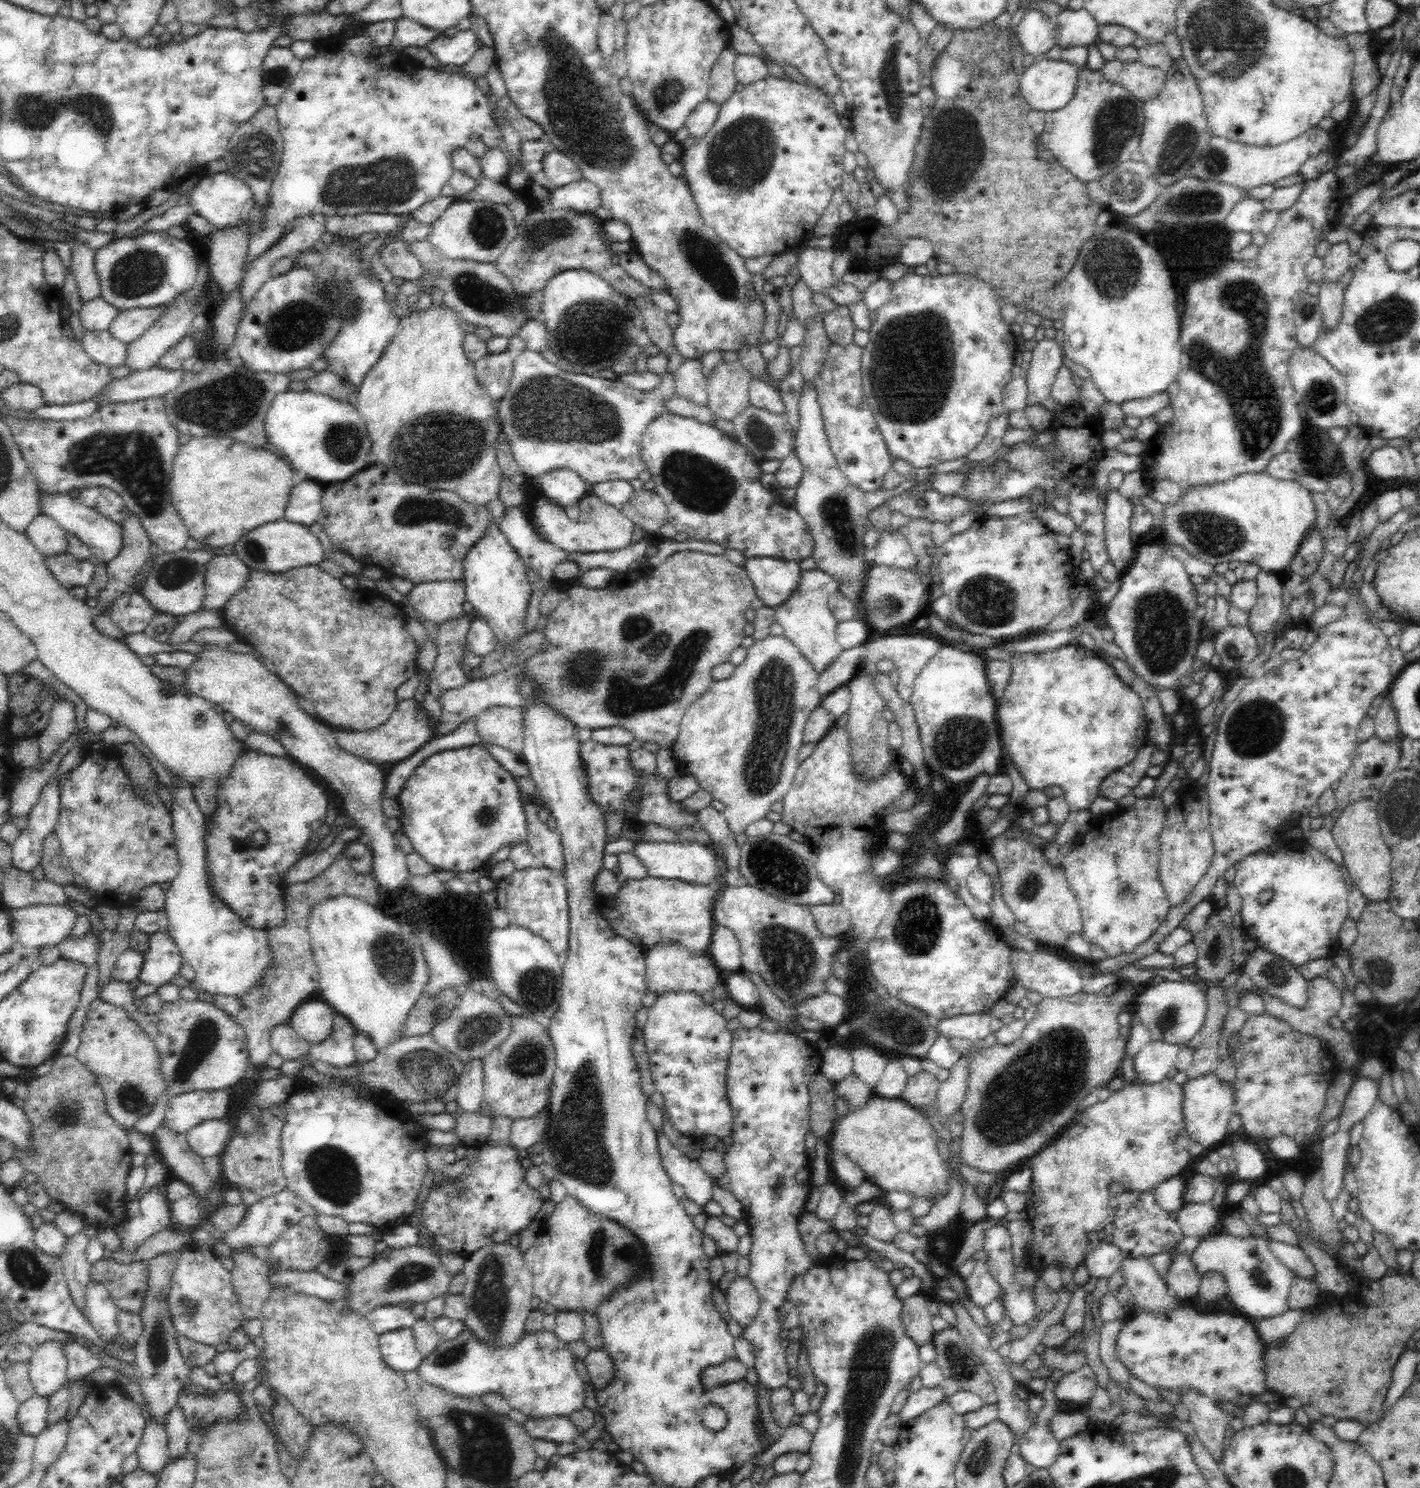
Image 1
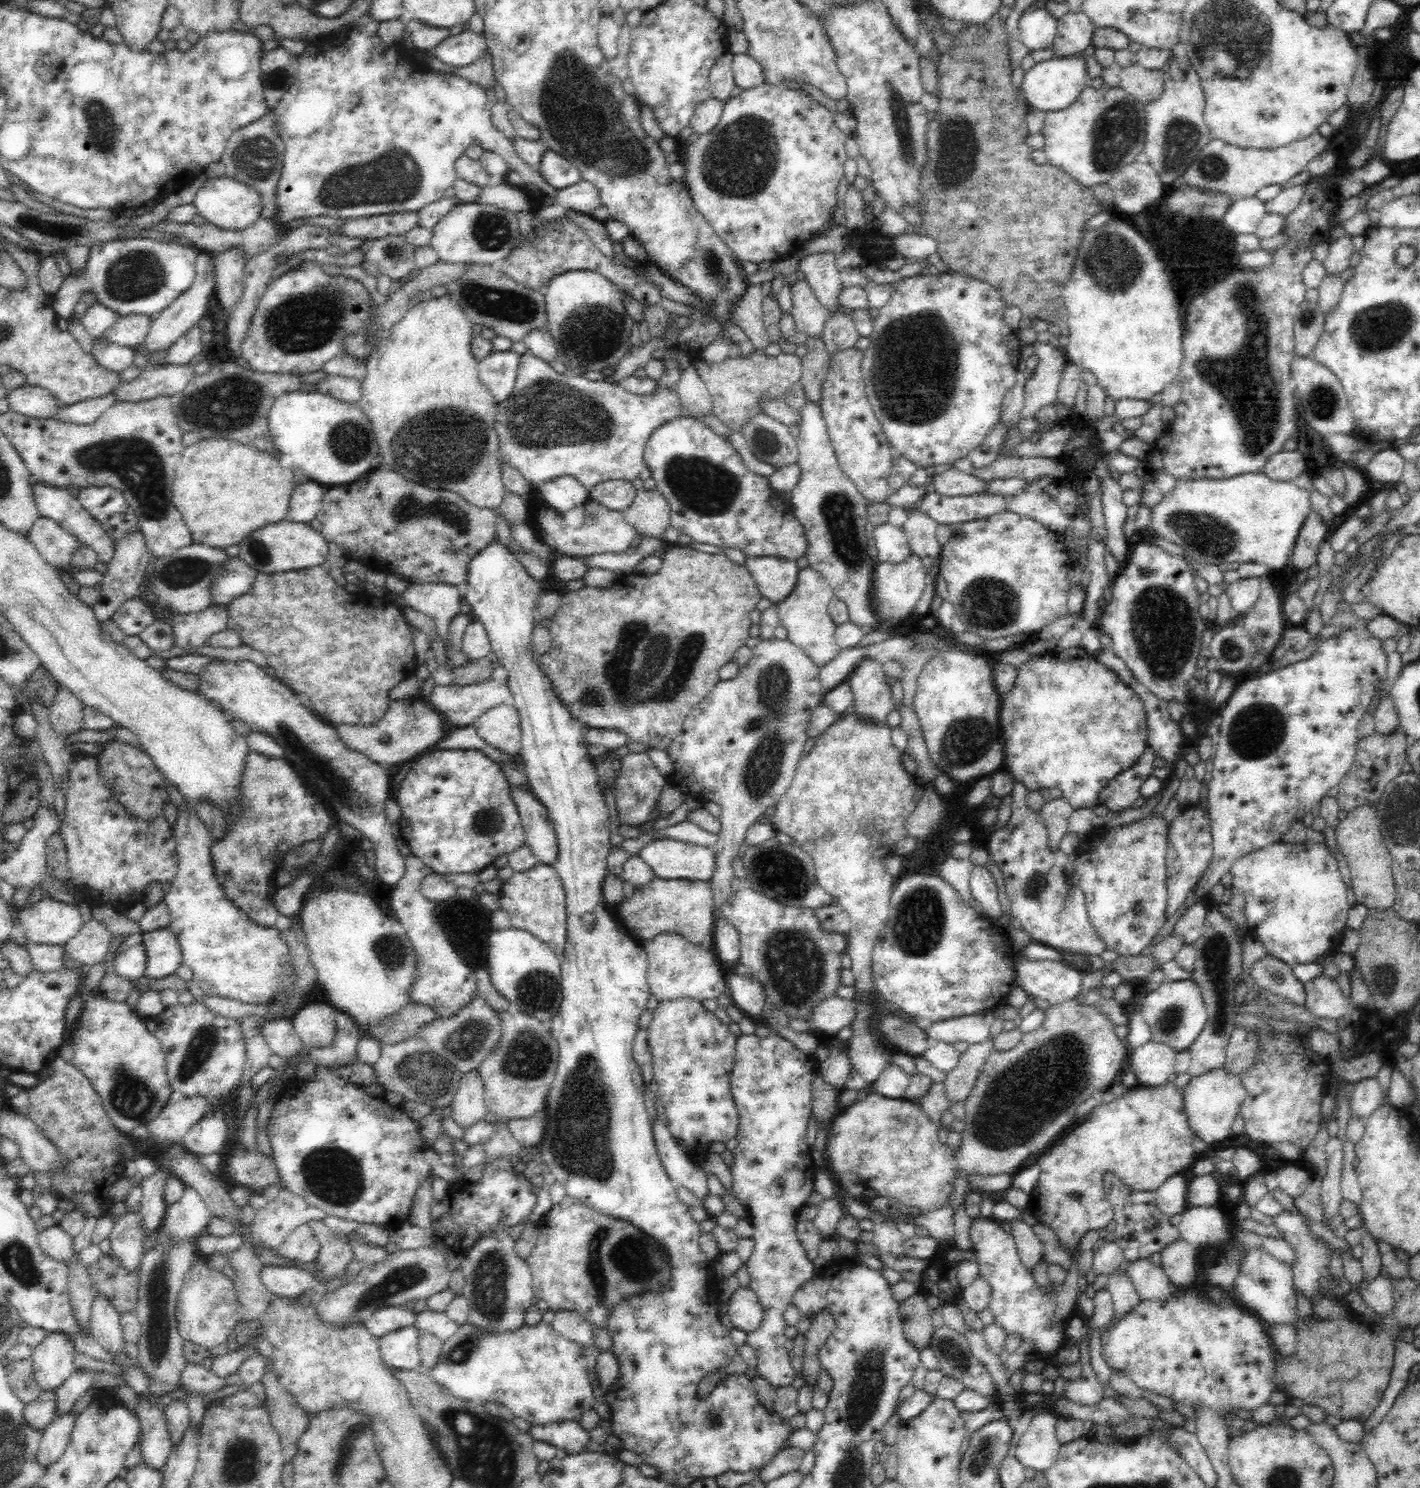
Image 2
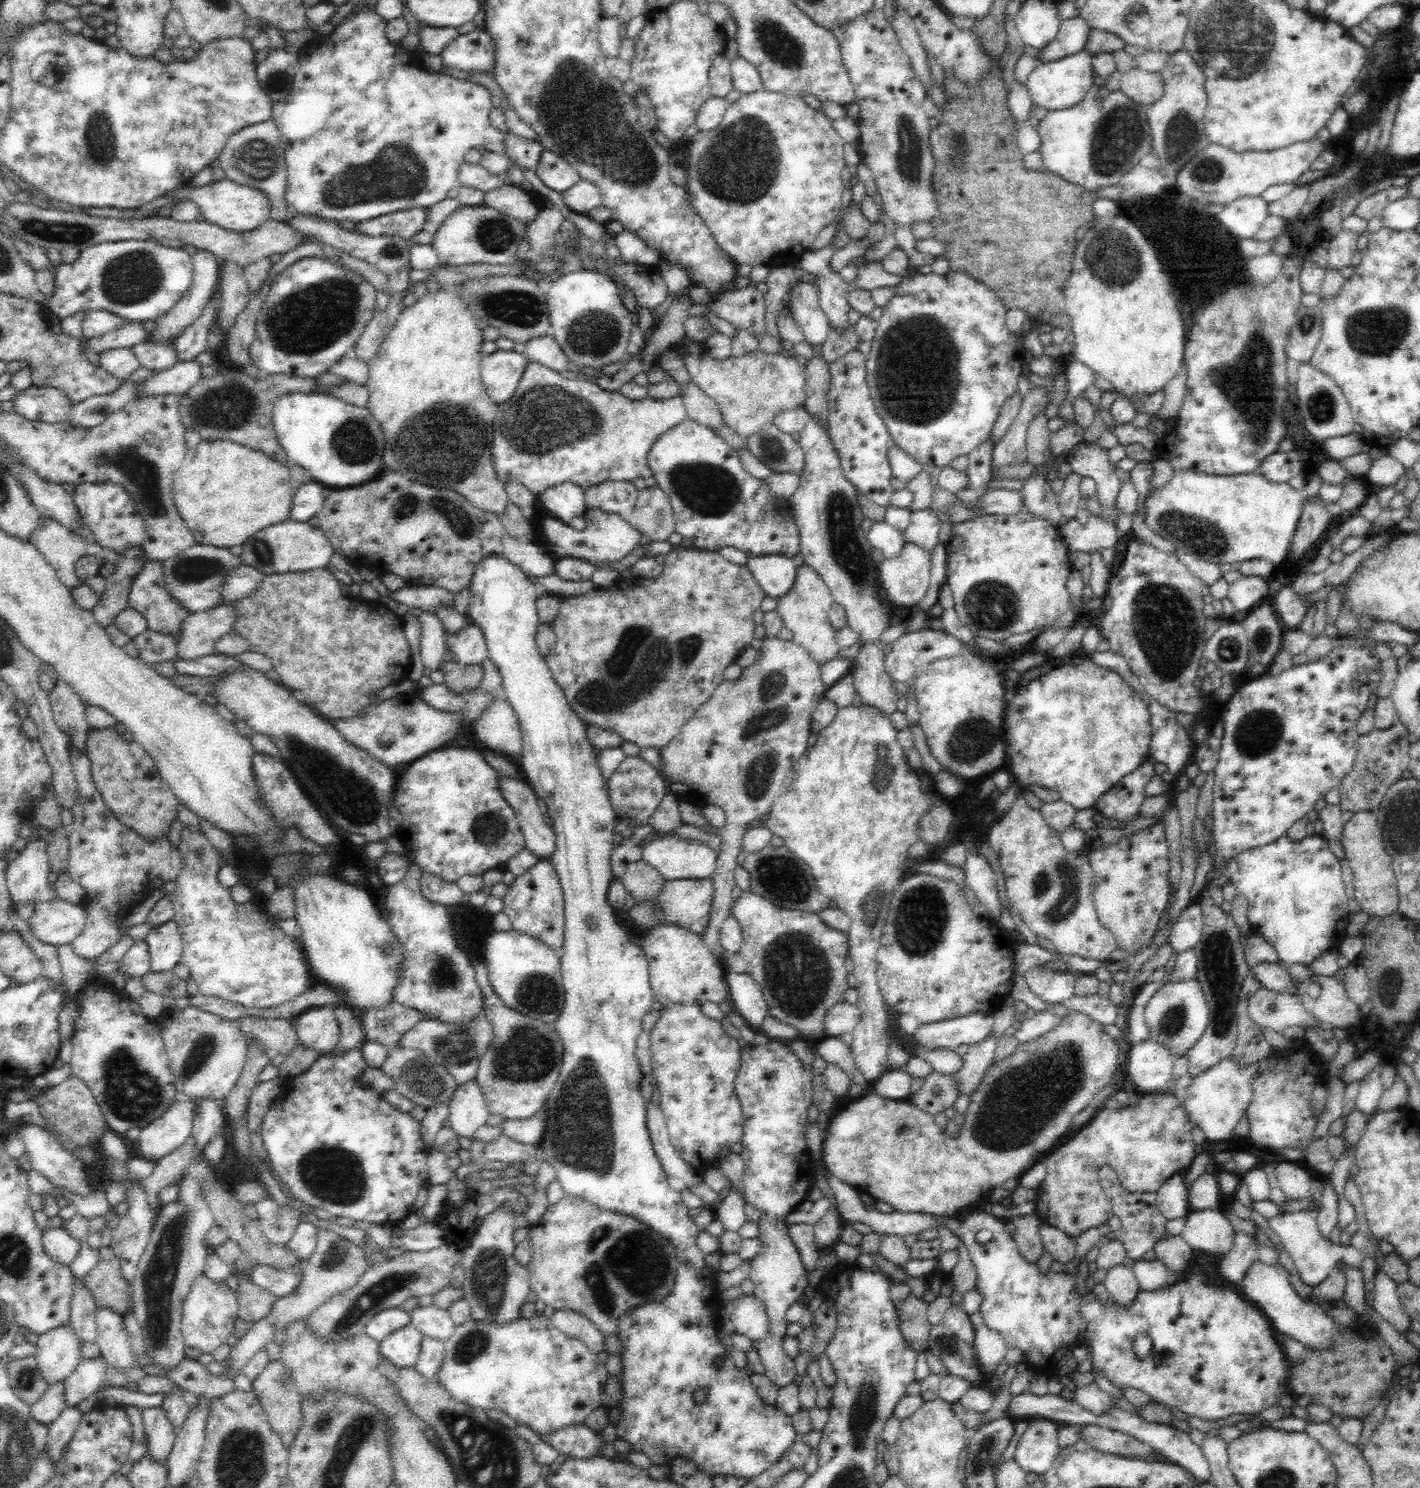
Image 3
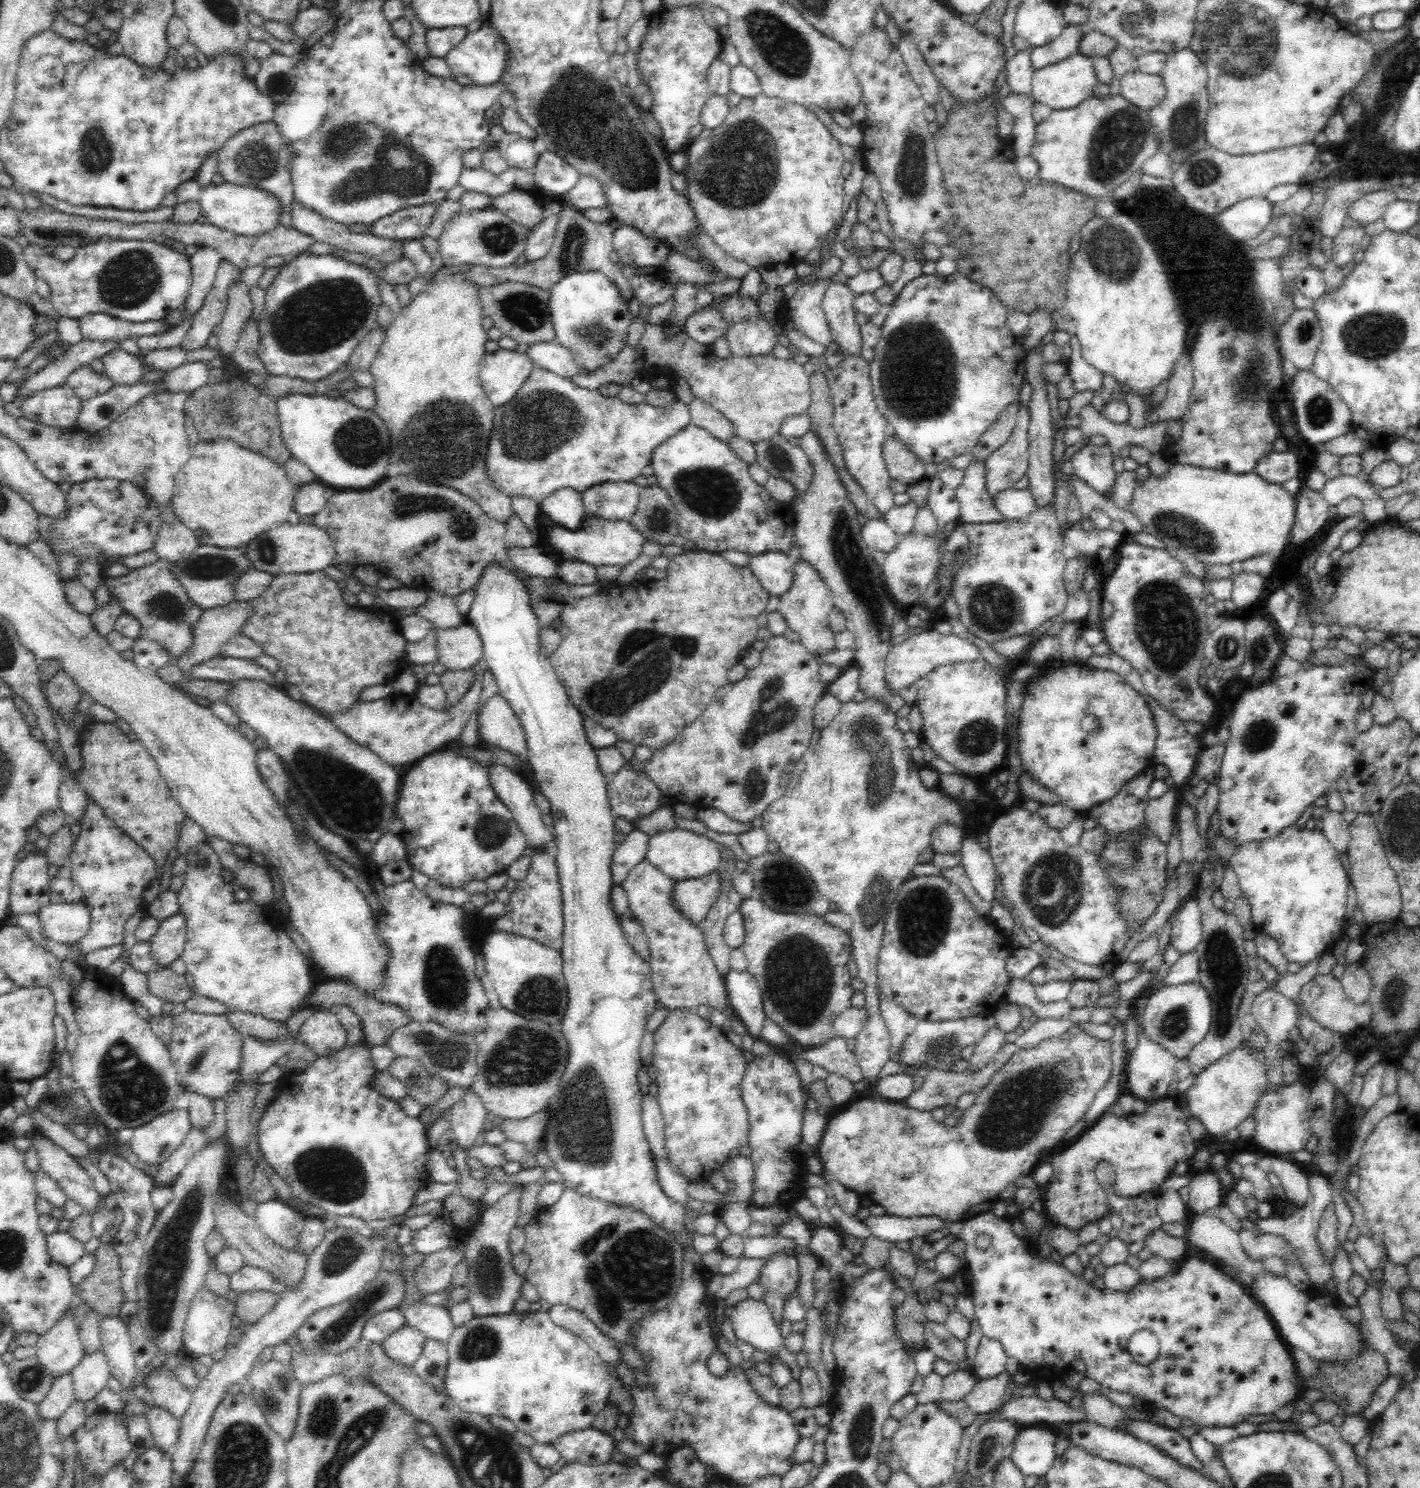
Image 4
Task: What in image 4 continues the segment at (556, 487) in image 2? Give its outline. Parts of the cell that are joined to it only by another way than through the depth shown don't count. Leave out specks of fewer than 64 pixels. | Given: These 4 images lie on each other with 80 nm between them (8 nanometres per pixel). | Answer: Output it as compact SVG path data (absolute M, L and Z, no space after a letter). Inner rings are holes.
M560 488L544 498L540 503L541 512L548 516L552 522L576 530L584 522L584 507L581 492L571 488Z

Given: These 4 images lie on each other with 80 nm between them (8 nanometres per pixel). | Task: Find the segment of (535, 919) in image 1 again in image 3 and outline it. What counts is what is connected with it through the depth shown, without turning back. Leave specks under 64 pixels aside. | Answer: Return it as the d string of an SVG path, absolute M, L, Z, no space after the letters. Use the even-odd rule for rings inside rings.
M539 858L524 874L515 877L514 882L508 886L503 902L503 912L508 915L514 930L541 940L548 948L560 951L564 942L565 904L559 876L551 859Z

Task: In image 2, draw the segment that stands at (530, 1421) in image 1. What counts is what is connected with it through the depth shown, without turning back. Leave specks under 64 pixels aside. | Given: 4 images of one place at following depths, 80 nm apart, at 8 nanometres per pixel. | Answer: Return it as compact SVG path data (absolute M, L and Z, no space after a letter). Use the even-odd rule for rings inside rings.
M564 1420L564 1422L556 1422L552 1424L538 1424L538 1426L531 1426L529 1434L538 1441L547 1442L555 1446L558 1450L564 1449L567 1454L580 1454L586 1450L586 1444L590 1442L590 1435L588 1431L575 1420Z

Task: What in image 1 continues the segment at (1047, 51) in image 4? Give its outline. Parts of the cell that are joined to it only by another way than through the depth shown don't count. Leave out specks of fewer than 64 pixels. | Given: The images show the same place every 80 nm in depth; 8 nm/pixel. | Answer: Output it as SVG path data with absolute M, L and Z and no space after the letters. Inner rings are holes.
M1084 8L1064 9L1054 20L1056 25L1056 44L1062 48L1070 46L1090 46L1097 43L1099 24Z

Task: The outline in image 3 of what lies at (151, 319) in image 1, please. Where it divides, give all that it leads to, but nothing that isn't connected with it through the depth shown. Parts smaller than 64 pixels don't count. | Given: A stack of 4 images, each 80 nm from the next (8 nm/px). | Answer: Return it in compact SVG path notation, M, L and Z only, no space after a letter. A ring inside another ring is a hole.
M124 319L122 326L106 332L102 336L88 339L87 344L98 354L102 350L131 347L133 344L144 341L148 335L145 332L144 321L138 322L137 320Z

